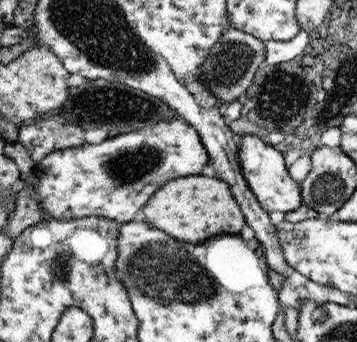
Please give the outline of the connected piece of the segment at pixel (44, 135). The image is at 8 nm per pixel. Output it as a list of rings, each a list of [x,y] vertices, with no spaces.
[[[48,116],[43,120],[24,120],[18,128],[17,142],[21,143],[35,163],[51,152],[77,148],[85,144],[83,128],[67,124],[62,116]]]

